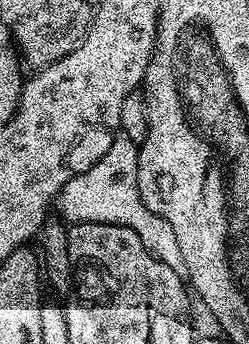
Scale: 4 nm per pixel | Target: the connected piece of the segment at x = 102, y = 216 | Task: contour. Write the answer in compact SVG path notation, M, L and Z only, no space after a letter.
M122 133L116 134L116 139L107 147L107 152L96 161L92 167L84 169L80 175L72 174L67 183L57 196L58 214L68 224L77 223L116 223L122 227L133 229L137 237L141 237L141 245L157 257L173 273L186 276L187 270L181 261L181 248L177 245L177 236L169 221L165 217L157 217L157 213L150 211L141 201L137 189L137 161L139 160L139 148L129 137Z

